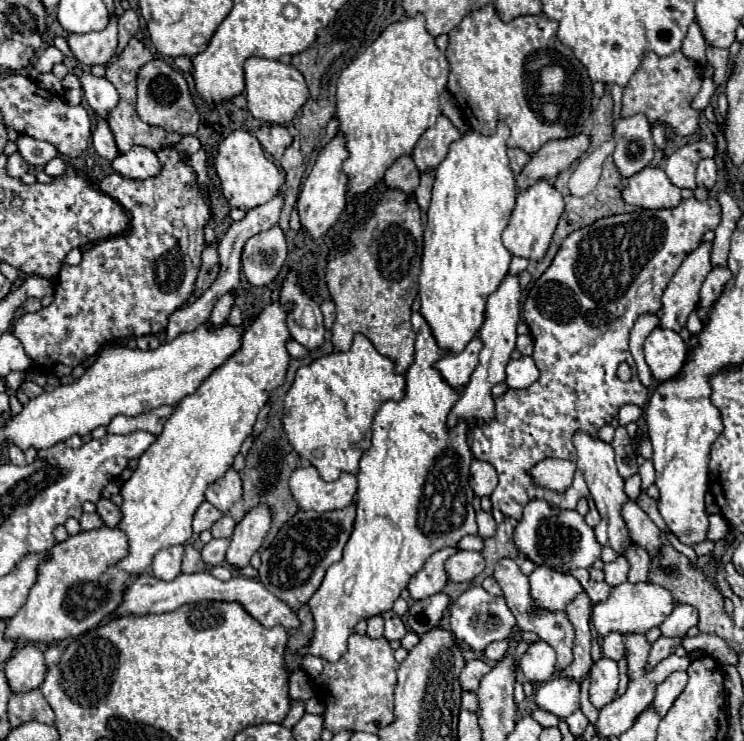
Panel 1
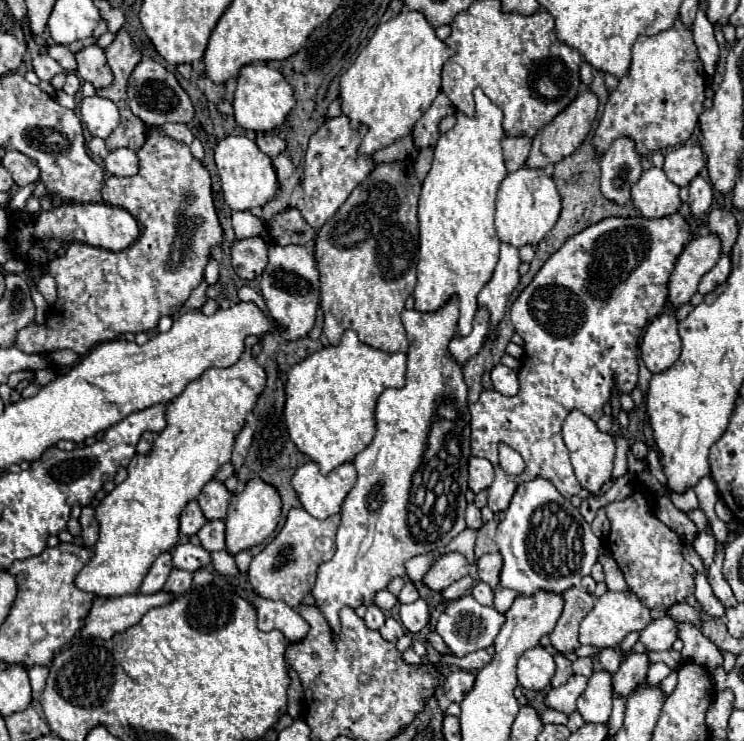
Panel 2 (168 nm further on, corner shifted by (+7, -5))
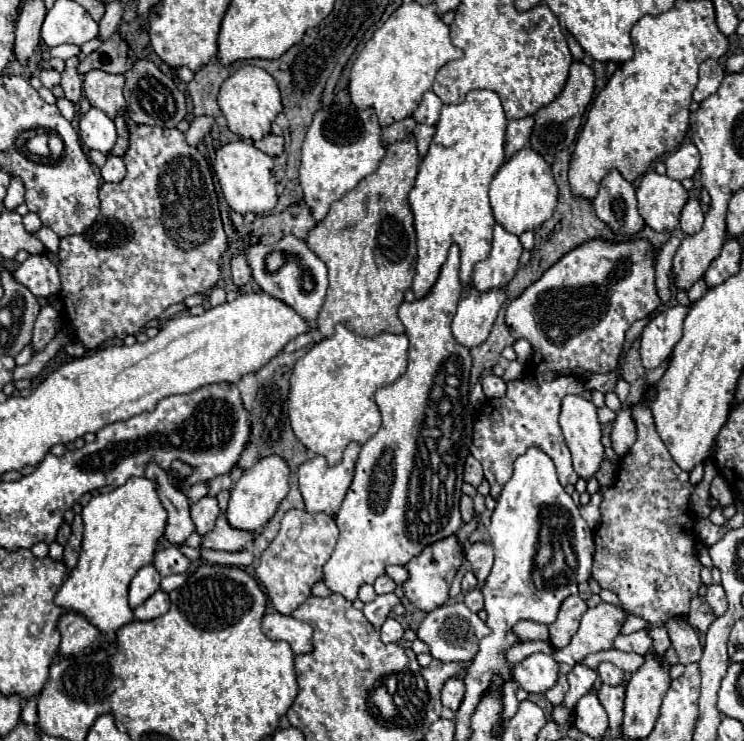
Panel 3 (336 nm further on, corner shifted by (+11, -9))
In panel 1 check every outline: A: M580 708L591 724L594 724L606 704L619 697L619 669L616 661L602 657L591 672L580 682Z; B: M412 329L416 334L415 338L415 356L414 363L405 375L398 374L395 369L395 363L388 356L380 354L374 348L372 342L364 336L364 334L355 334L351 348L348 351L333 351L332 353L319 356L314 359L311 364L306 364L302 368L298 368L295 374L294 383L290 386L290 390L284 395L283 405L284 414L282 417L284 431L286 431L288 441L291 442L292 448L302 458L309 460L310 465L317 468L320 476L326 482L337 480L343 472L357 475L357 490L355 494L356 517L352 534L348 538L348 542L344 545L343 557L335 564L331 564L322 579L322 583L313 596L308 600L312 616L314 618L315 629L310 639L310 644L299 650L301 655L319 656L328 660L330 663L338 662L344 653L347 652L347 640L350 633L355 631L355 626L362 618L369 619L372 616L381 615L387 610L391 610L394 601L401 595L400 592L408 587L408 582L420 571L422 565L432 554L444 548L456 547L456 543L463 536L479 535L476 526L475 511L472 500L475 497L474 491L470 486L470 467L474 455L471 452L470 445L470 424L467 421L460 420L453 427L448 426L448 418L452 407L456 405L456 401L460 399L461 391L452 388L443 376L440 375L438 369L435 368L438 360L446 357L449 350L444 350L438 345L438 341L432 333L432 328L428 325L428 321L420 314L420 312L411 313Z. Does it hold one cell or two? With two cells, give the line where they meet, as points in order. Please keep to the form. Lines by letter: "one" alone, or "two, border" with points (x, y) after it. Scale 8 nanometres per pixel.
A: two, border (589, 672), (588, 699), (598, 710)
B: two, border (405, 375), (403, 396), (384, 401), (373, 413), (370, 443), (361, 454), (357, 475)

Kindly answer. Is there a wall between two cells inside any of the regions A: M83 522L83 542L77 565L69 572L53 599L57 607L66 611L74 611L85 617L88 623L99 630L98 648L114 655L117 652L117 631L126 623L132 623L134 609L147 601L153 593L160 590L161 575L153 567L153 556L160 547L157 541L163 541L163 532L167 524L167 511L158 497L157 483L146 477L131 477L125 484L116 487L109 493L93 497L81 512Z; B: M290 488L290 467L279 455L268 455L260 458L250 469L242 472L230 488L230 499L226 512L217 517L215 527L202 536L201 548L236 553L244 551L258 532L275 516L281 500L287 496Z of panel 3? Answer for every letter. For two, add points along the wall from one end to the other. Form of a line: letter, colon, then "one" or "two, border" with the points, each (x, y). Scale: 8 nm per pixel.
A: two, border (151, 564), (145, 564), (132, 577), (128, 585), (127, 602), (133, 610)
B: two, border (224, 513), (232, 526), (252, 530), (256, 533)

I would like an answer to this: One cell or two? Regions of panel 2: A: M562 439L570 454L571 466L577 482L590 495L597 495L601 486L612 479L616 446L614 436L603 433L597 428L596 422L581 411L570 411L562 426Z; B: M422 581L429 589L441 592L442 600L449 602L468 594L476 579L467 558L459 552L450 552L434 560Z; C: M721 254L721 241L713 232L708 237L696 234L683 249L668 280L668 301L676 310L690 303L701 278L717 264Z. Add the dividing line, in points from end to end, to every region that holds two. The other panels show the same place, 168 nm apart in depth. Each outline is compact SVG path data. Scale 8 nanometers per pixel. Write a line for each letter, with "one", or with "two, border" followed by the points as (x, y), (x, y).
A: one
B: two, border (471, 575), (462, 576), (441, 592)
C: one

